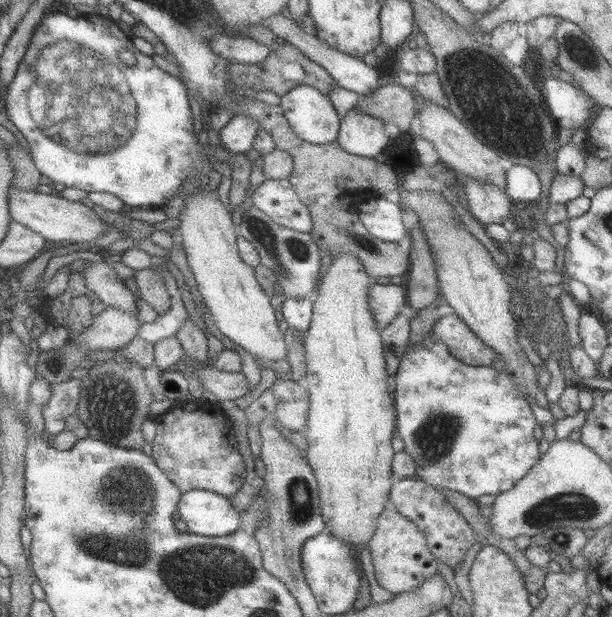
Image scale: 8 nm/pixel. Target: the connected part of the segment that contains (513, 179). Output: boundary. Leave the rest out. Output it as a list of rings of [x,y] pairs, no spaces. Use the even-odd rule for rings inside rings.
[[[514,164],[506,172],[505,193],[511,201],[535,201],[541,194],[540,178],[530,167]]]

